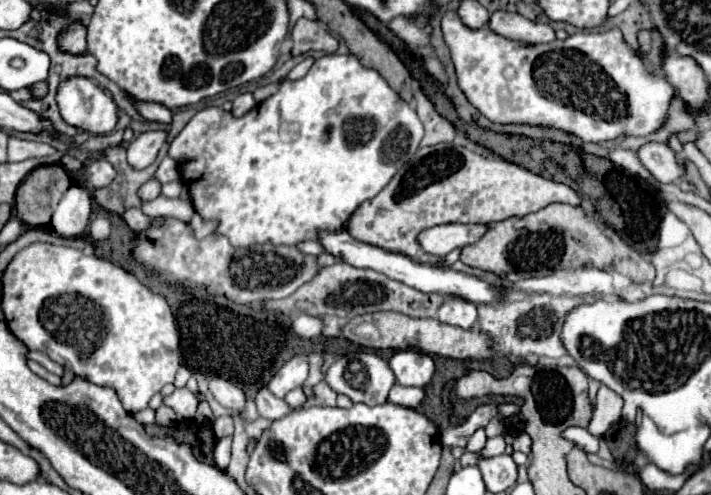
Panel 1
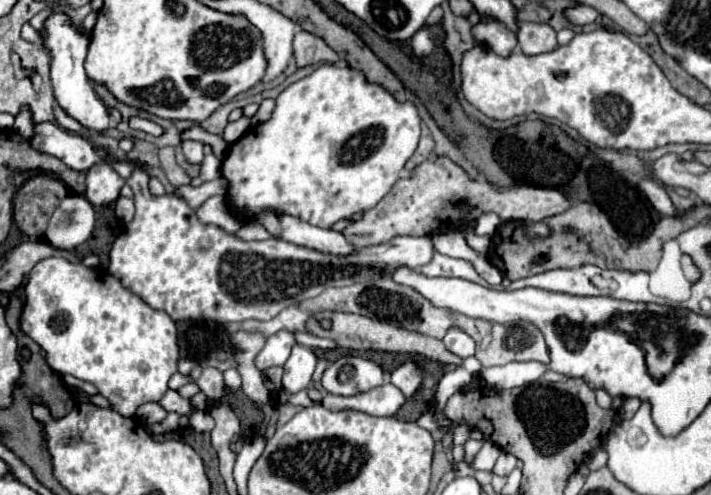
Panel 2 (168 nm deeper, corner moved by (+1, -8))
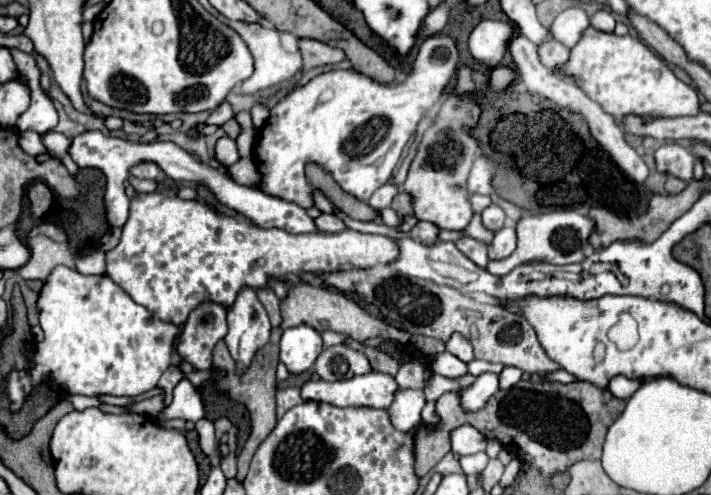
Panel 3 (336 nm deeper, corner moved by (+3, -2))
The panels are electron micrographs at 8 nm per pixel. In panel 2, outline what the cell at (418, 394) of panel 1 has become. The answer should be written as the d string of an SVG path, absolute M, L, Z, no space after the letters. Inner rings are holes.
M387 382L379 386L379 390L369 390L367 394L357 394L357 396L327 394L321 404L333 412L361 410L371 416L393 416L405 404L405 396L401 394L401 390L397 390Z

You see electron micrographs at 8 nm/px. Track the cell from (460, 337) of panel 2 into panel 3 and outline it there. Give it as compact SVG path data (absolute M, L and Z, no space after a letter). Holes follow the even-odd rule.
M453 334L451 340L449 340L445 346L447 346L447 350L449 350L453 356L457 356L459 360L463 360L463 362L471 362L471 360L473 360L473 348L471 348L469 340L465 340L463 336Z

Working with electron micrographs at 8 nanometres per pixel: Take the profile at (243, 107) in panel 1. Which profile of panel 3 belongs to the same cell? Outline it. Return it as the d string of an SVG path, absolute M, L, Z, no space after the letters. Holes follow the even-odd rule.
M223 102L218 108L212 111L205 123L221 126L227 122L229 118L233 117L234 114L231 104L229 104L229 102Z

